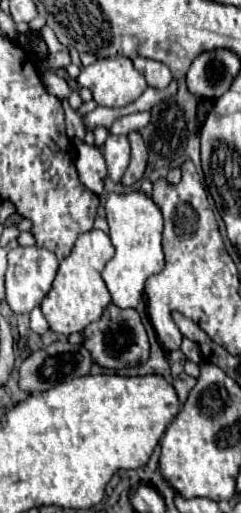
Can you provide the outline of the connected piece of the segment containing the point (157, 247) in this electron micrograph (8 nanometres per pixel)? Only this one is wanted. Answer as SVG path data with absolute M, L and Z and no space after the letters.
M133 191L127 195L111 193L105 203L105 211L109 207L109 237L115 245L115 257L103 269L103 281L111 293L111 299L117 307L137 307L143 285L147 277L159 273L163 269L163 251L161 251L161 229L163 217L159 205L153 201L151 195L143 191Z

